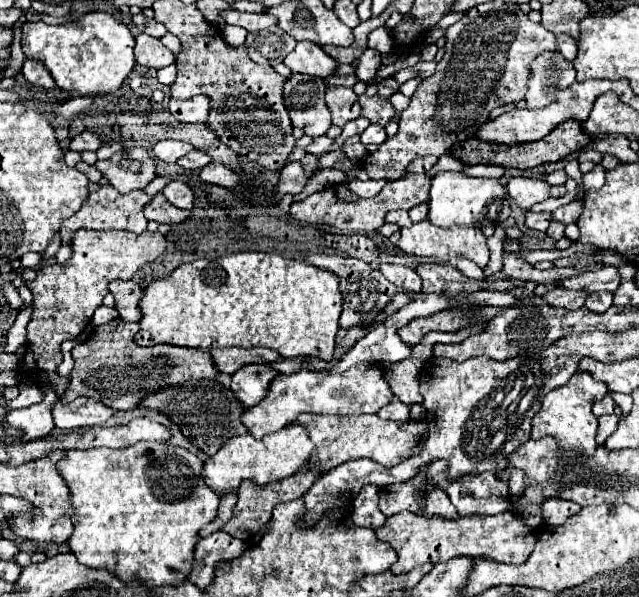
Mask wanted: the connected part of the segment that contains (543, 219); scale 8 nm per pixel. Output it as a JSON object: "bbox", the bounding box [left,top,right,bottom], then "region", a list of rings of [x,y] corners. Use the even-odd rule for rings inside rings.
{"bbox":[525,211,553,231],"region":[[[529,211],[525,225],[527,225],[529,229],[547,231],[547,227],[549,227],[551,221],[553,221],[553,215],[551,215],[551,213],[531,213],[531,211]]]}

